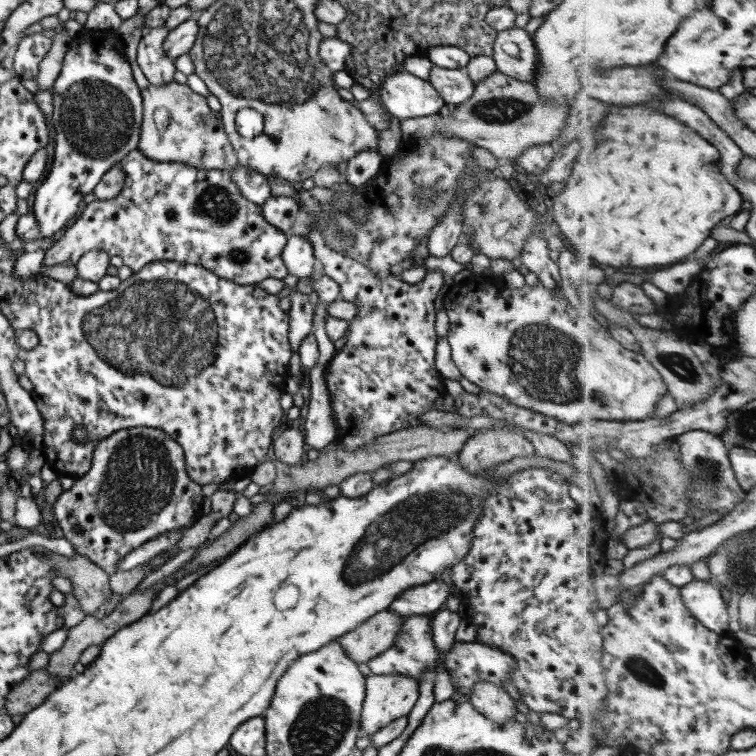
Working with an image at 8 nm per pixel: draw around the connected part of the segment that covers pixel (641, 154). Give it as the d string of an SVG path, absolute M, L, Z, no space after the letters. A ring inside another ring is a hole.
M613 105L605 124L594 129L595 146L591 152L583 148L573 162L569 178L547 196L549 220L557 234L557 242L575 254L582 258L591 256L600 267L608 270L613 270L613 266L625 266L627 262L635 268L675 264L691 256L721 220L746 208L739 189L721 174L721 152L716 145L701 138L677 118L647 105Z

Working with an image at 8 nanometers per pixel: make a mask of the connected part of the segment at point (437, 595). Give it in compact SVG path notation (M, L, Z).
M444 572L435 581L413 585L405 589L401 595L389 603L388 610L393 610L398 615L425 615L430 616L443 608L445 597L449 595L449 589L453 587L447 572Z

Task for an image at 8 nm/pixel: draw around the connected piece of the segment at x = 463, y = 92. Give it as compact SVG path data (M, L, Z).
M435 65L429 70L428 84L439 93L449 107L467 100L474 90L474 84L468 74L460 69L439 68Z

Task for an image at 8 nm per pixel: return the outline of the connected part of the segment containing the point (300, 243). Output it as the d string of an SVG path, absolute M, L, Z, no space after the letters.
M290 234L281 250L281 259L283 259L287 274L295 275L298 279L309 276L316 266L312 250L312 242L308 237L301 234Z

